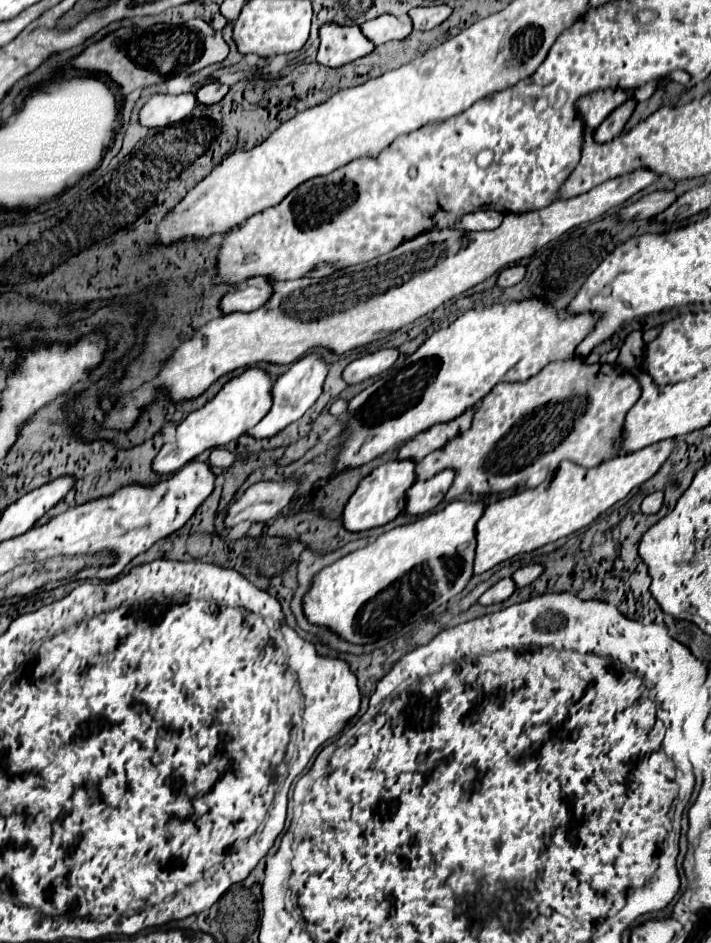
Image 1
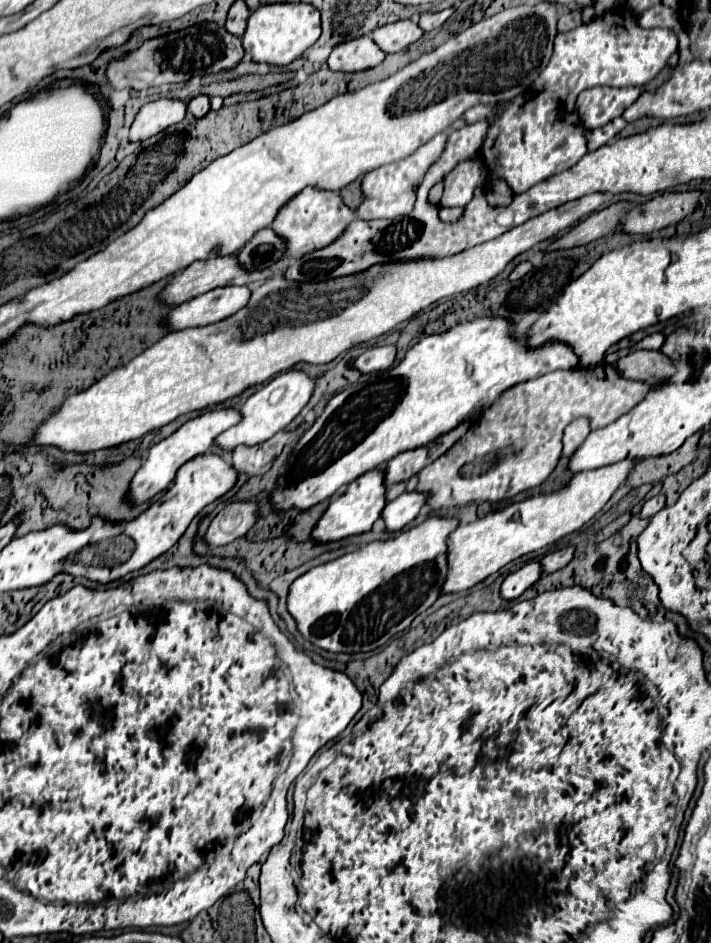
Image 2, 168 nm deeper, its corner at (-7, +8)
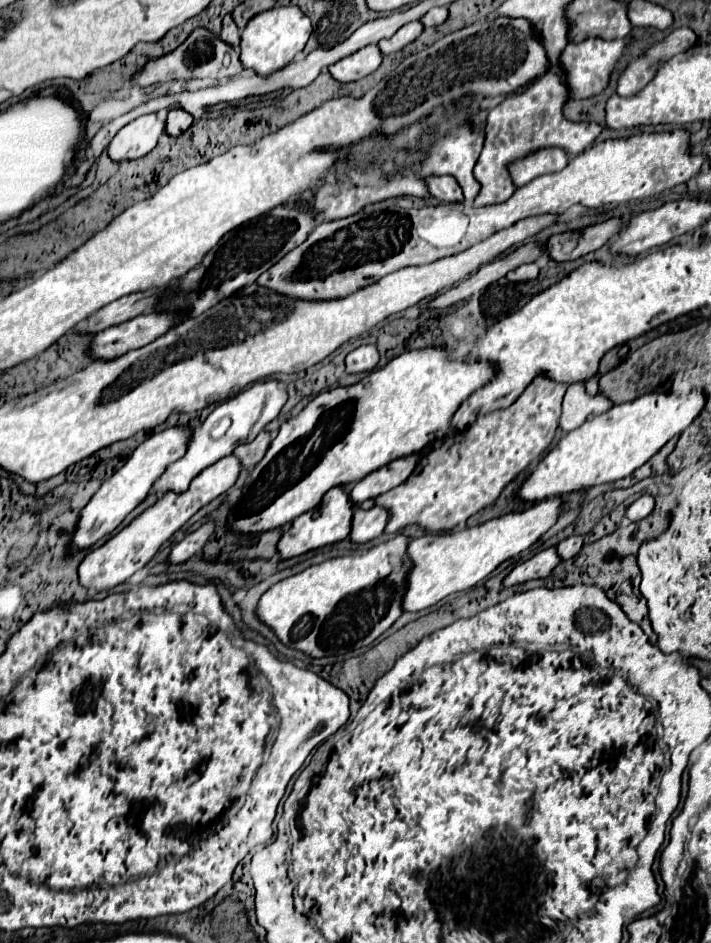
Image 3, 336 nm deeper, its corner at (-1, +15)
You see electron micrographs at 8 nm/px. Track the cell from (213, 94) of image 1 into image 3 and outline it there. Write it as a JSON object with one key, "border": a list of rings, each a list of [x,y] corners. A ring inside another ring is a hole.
{"border":[[[173,108],[167,116],[167,126],[165,132],[171,136],[179,136],[181,132],[185,132],[189,126],[193,124],[193,116],[181,108]]]}

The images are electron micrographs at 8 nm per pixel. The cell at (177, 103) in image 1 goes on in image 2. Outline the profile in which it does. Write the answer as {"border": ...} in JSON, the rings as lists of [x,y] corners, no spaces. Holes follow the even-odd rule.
{"border":[[[159,99],[141,107],[129,131],[129,141],[145,141],[159,135],[167,127],[179,123],[187,113],[187,105],[175,99]]]}

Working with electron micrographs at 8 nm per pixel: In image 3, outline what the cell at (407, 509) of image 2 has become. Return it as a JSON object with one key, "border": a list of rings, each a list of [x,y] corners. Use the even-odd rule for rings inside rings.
{"border":[[[377,506],[369,510],[357,508],[357,512],[353,514],[349,538],[353,542],[369,542],[383,534],[385,520],[389,520],[389,512],[385,512],[385,508],[377,508]]]}

